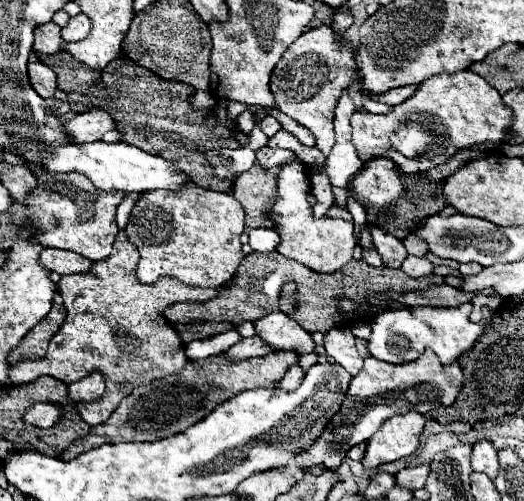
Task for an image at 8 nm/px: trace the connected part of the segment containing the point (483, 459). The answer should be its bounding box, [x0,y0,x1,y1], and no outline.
[472,440,498,478]

